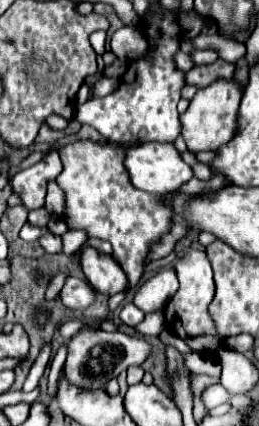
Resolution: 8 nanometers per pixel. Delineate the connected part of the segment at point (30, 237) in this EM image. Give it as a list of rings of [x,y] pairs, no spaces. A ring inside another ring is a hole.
[[[28,222],[24,224],[22,230],[19,233],[21,239],[27,242],[35,242],[40,239],[45,233],[48,232],[47,226],[43,228],[37,228],[31,226]]]

